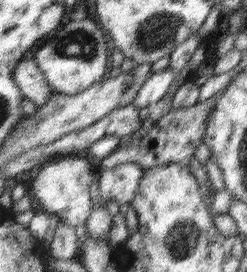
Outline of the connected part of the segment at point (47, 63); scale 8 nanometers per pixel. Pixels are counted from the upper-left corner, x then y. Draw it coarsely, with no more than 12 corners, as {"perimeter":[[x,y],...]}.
{"perimeter":[[64,21],[30,57],[54,92],[103,80],[109,36]]}

